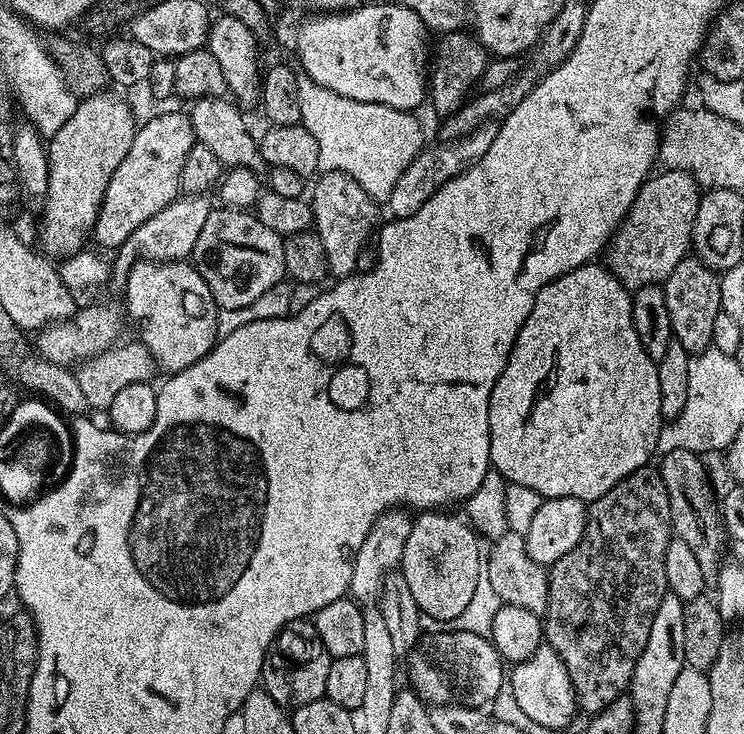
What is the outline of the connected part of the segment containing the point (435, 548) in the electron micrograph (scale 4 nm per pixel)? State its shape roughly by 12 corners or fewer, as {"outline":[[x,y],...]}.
{"outline":[[444,510],[413,519],[399,571],[425,617],[477,599],[477,533]]}

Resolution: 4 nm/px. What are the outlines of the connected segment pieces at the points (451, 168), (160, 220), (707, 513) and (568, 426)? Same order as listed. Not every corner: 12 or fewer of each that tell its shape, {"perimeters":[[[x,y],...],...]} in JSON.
{"perimeters":[[[486,120],[470,134],[421,150],[402,170],[386,208],[418,214],[450,178],[498,138]],[[181,194],[115,253],[123,289],[137,260],[187,261],[210,218],[207,195]],[[697,453],[659,457],[675,539],[706,578],[725,563],[726,533]],[[551,280],[490,394],[491,467],[597,500],[662,417],[632,292]]]}

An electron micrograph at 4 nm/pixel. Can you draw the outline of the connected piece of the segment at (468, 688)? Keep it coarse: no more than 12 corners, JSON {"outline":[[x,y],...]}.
{"outline":[[423,635],[411,687],[429,704],[487,707],[506,684],[488,636]]}

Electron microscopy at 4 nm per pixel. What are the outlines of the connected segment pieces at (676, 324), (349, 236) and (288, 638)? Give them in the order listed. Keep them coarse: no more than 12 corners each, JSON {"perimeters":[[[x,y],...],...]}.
{"perimeters":[[[689,254],[664,281],[672,334],[712,347],[720,276]],[[345,172],[310,188],[328,271],[357,271],[377,201]],[[293,622],[264,655],[260,684],[281,708],[325,699],[332,655]]]}

